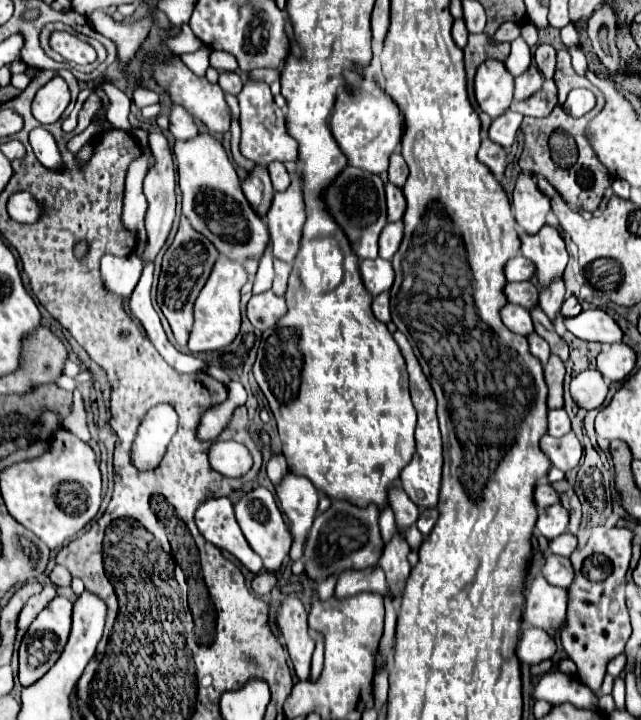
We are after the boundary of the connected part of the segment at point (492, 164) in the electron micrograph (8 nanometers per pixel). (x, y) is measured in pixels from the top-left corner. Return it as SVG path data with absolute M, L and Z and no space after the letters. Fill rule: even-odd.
M488 137L482 139L482 145L480 145L480 151L478 151L478 161L484 163L492 175L500 181L504 177L504 169L506 169L506 151L496 145L494 141L490 141Z

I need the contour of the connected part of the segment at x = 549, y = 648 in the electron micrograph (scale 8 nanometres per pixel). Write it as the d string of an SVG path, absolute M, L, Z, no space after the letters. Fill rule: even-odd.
M526 627L520 631L520 643L516 647L516 657L522 663L540 663L544 659L552 659L556 653L556 643L548 637L546 631Z

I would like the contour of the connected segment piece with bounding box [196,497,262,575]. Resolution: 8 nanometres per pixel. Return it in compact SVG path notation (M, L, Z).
M228 497L210 499L210 501L202 503L196 511L196 525L198 525L200 533L206 537L206 541L232 553L254 575L262 571L262 561L252 551L248 541L244 539L238 523L234 519L232 501Z

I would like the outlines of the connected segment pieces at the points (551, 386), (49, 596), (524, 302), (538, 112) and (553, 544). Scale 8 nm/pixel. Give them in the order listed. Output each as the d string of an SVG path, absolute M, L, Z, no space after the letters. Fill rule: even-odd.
M550 359L544 365L544 379L548 385L548 407L550 409L558 409L564 407L564 399L562 399L562 381L564 381L564 361L558 359Z
M46 585L38 595L32 595L26 603L24 603L24 607L22 607L22 611L20 611L20 617L18 617L18 639L22 639L22 635L26 633L26 629L30 627L30 623L34 621L34 617L52 601L56 597L56 589L52 587L52 585Z
M530 281L508 283L504 287L504 295L506 295L508 303L516 303L516 305L522 305L526 309L532 309L536 305L536 299L538 299L538 289Z
M544 81L542 89L528 97L528 101L518 101L512 103L512 111L528 115L528 117L548 117L552 109L558 105L558 95L556 95L556 85L554 81Z
M568 531L550 541L550 551L556 553L556 555L570 557L570 553L572 553L574 549L576 549L576 537L574 537L572 533L568 533Z

